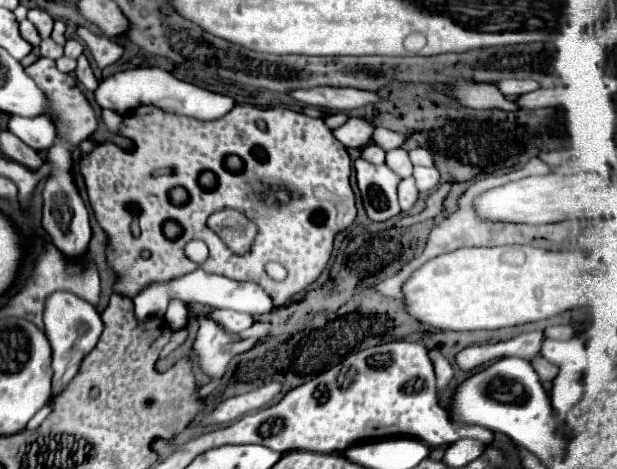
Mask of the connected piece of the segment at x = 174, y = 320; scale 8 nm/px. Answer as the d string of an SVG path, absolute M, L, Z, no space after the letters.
M177 299L169 303L169 309L167 309L167 323L171 323L175 329L179 329L183 325L183 319L187 317L187 305L185 303L179 303Z

